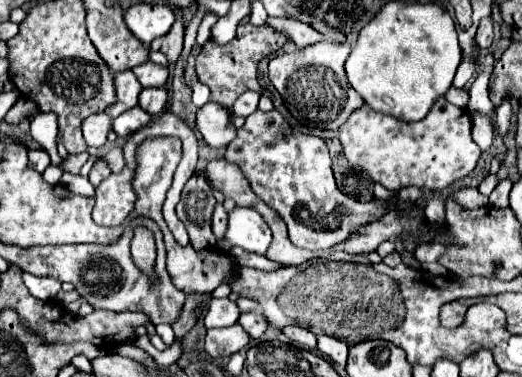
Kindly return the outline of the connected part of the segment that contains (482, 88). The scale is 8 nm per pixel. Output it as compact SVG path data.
M483 67L483 71L477 75L475 83L473 83L471 89L469 89L471 99L469 99L469 105L467 105L469 111L479 111L479 113L483 113L487 119L491 119L491 113L495 111L495 107L489 103L489 91L487 91L491 71L493 71L493 67Z

